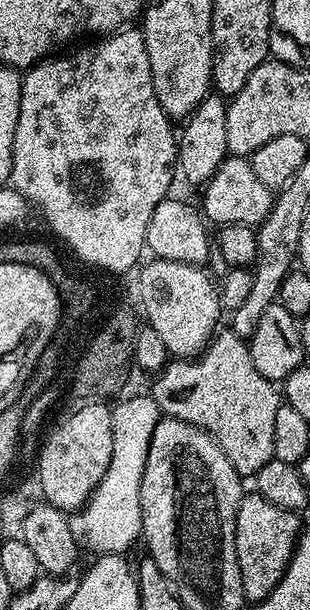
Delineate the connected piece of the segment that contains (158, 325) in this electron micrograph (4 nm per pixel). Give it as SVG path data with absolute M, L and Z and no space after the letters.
M161 257L146 261L138 269L138 274L140 273L140 301L144 304L145 315L148 316L145 317L146 324L158 333L162 343L166 343L169 354L173 358L195 358L204 352L204 348L207 347L218 329L216 320L219 319L220 313L222 314L222 306L220 304L217 282L215 280L211 281L203 273L205 270L198 265L178 263L177 261L162 259Z

